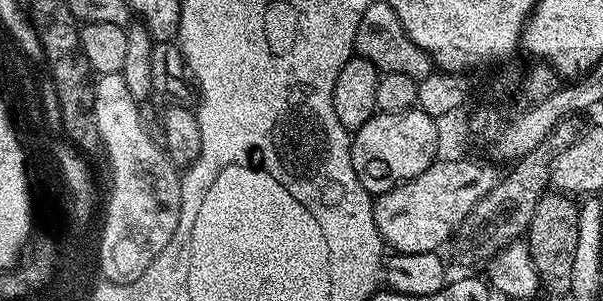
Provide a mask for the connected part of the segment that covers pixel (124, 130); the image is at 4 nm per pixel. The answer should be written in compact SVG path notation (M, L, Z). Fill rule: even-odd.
M120 73L112 74L112 80L100 76L95 81L92 114L99 117L97 132L103 151L108 151L108 164L112 167L112 193L104 212L104 228L98 232L104 240L105 274L137 272L140 275L141 269L146 270L146 266L162 254L166 242L170 242L174 230L178 230L182 176L163 147L148 137L140 108Z

